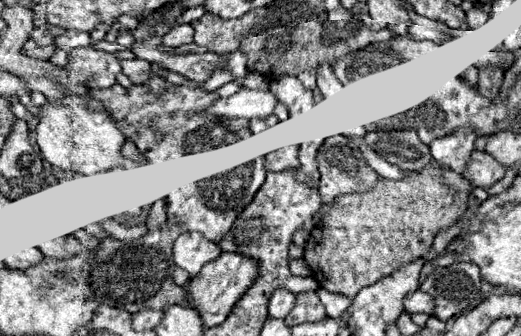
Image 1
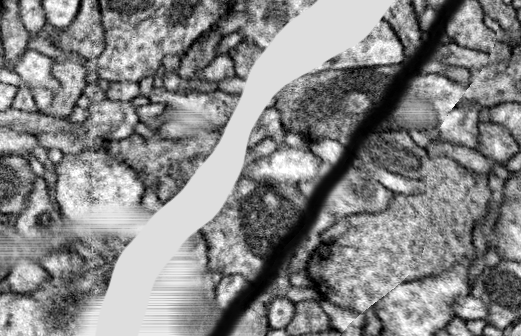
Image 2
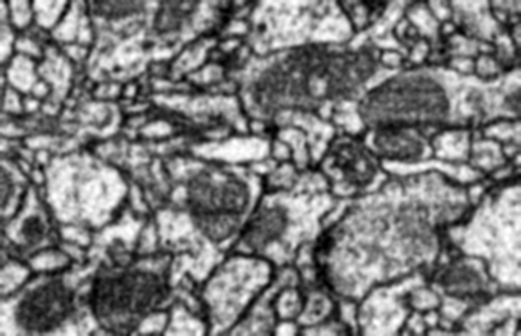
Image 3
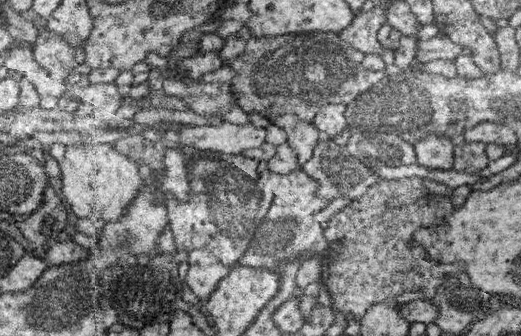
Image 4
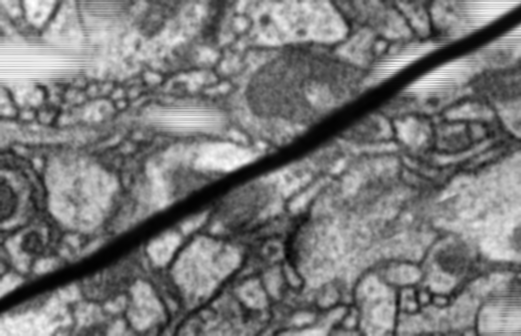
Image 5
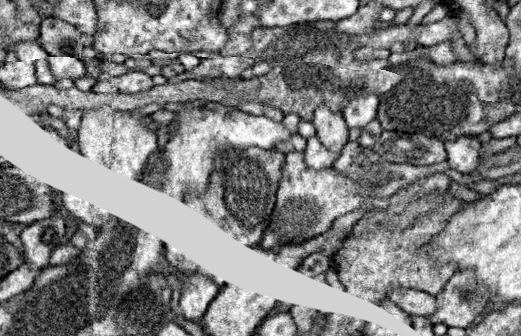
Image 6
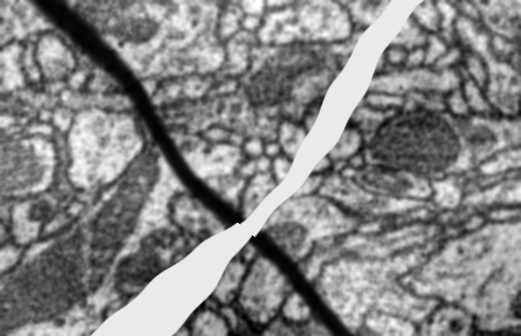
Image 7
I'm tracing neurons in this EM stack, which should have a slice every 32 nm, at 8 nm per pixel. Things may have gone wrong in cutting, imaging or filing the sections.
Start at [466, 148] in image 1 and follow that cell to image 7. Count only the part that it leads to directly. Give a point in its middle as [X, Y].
[448, 192]

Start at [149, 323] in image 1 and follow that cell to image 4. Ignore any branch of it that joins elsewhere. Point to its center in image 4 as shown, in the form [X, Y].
[154, 334]

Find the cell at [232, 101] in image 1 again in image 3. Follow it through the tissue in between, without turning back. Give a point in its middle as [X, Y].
[238, 150]

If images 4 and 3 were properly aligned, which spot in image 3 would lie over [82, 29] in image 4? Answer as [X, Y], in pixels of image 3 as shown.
[85, 42]

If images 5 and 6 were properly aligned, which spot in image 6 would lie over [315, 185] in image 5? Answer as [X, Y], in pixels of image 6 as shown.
[361, 208]

